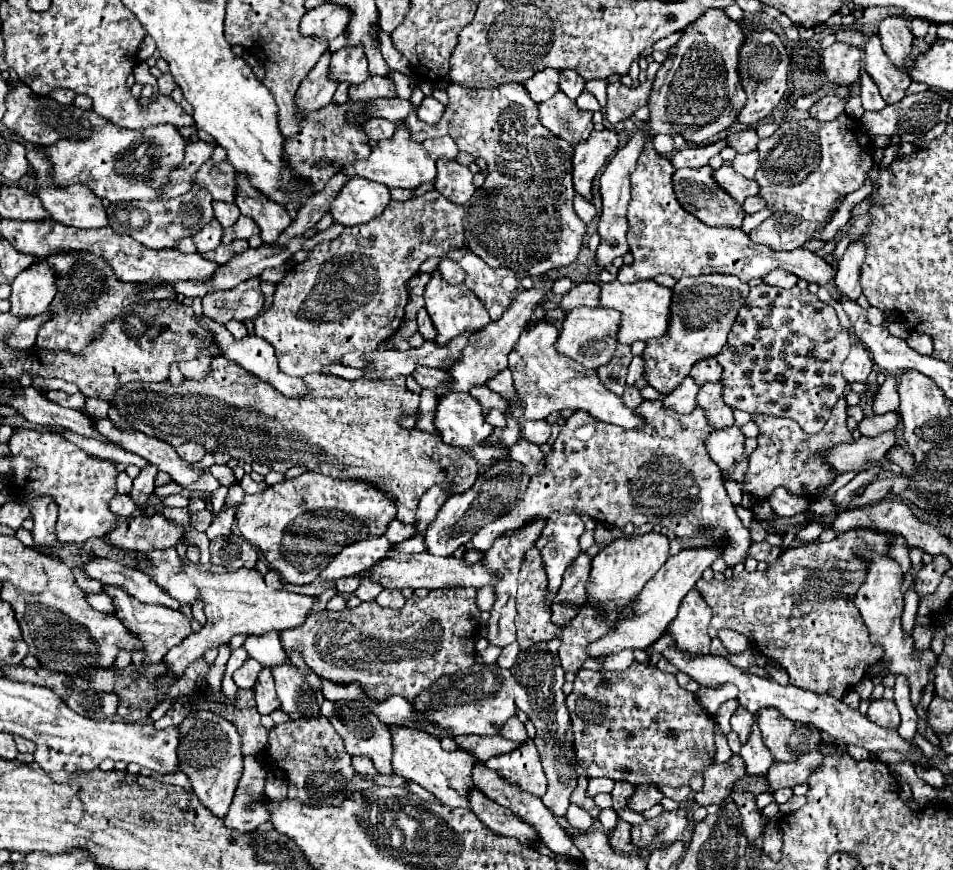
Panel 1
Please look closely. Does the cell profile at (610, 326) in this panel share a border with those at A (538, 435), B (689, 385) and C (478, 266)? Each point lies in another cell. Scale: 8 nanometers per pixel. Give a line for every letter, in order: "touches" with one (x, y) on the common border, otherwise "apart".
A: apart
B: apart
C: apart

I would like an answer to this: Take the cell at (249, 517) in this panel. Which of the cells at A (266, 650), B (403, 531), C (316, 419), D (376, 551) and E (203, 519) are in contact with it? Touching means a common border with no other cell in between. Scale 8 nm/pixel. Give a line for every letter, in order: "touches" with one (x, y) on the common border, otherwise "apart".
A: apart
B: touches (388, 525)
C: touches (359, 480)
D: touches (343, 548)
E: apart

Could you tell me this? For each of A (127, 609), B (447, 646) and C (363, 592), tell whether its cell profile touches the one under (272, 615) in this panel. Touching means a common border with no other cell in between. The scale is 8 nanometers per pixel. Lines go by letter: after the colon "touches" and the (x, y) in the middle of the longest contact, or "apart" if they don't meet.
A: touches (176, 645)
B: touches (298, 626)
C: apart

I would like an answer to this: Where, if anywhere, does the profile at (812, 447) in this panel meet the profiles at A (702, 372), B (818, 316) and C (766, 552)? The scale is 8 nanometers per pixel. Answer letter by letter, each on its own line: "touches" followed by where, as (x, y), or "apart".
A: apart
B: touches (798, 422)
C: apart

